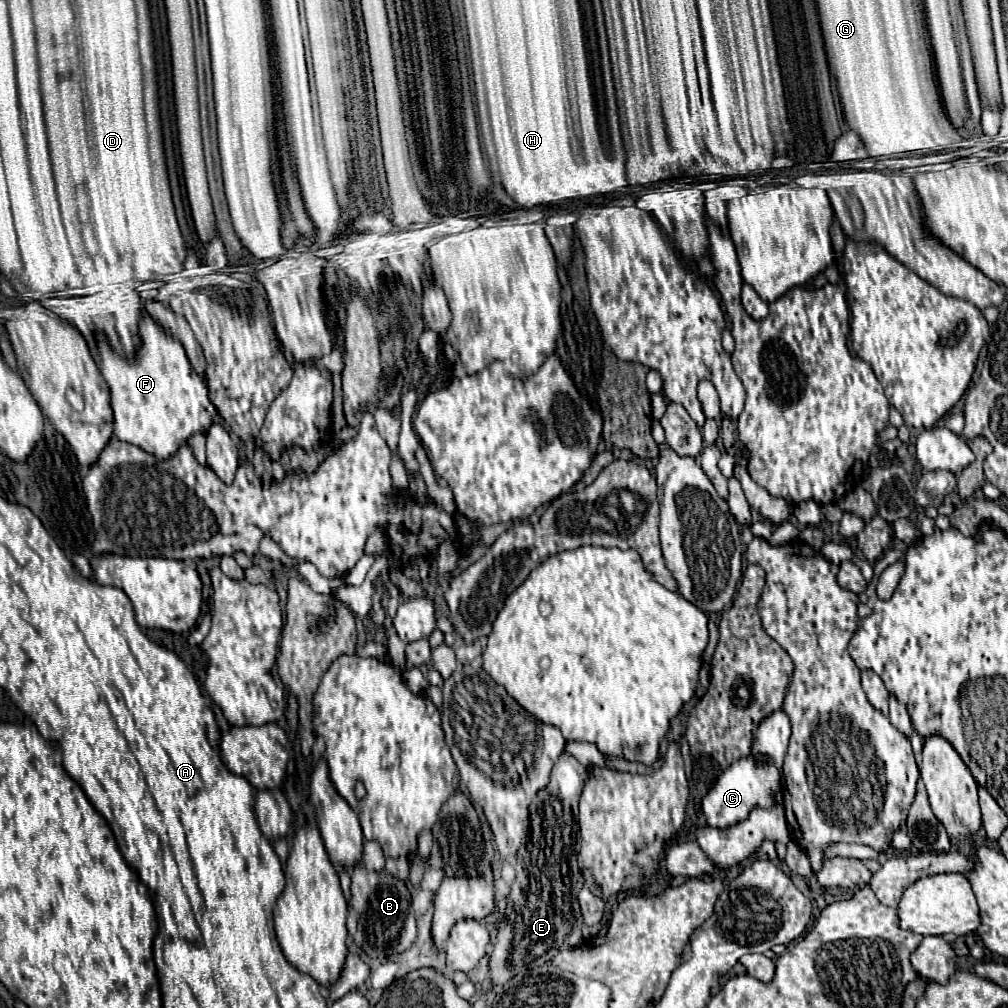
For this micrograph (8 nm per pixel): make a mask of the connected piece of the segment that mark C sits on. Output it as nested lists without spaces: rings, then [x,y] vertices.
[[[742,757],[734,761],[716,781],[716,785],[708,791],[708,795],[702,799],[702,811],[706,815],[706,823],[710,827],[730,827],[740,821],[744,821],[752,809],[756,807],[772,807],[776,805],[776,793],[780,791],[782,781],[782,769],[774,767],[768,757]]]

